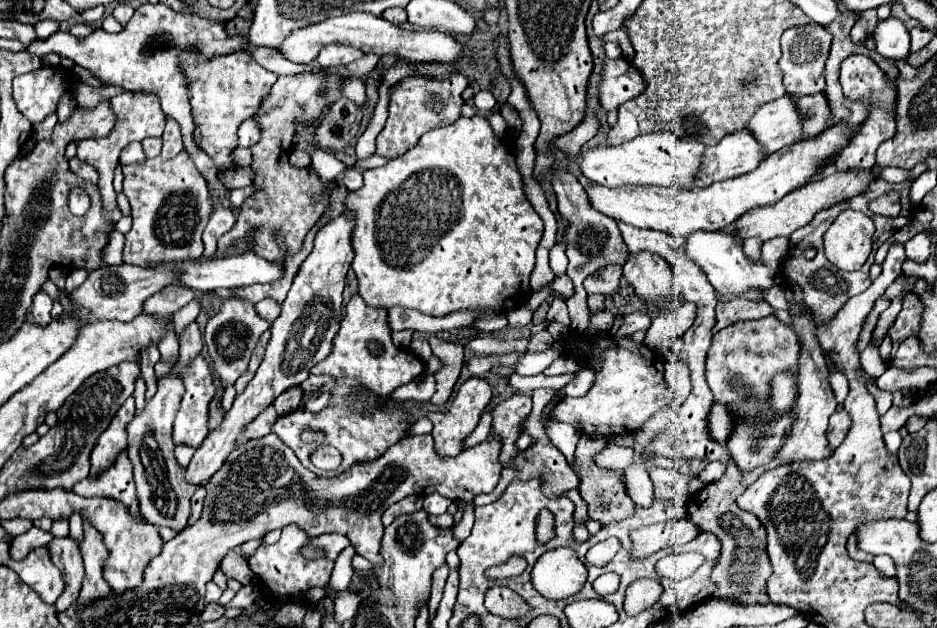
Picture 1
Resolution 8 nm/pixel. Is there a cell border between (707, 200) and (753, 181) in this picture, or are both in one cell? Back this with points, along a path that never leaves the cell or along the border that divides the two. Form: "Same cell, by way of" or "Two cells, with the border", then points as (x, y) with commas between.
Same cell, by way of (711, 195)

